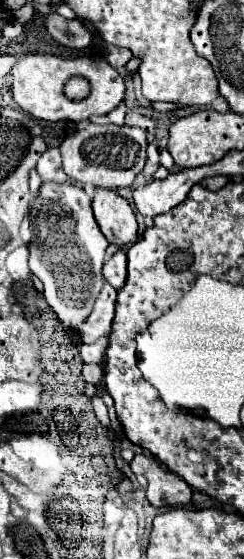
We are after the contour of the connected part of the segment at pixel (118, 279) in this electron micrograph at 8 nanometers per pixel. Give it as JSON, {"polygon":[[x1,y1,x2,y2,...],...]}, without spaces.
{"polygon":[[117,251,111,259,105,261,103,277,115,289,123,289,123,285,127,281,127,255,123,251]]}

